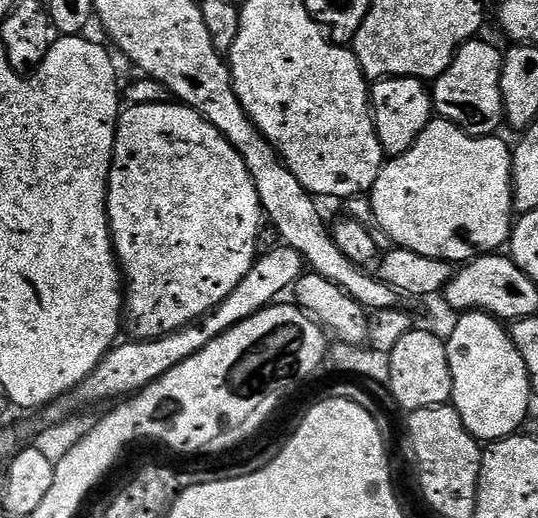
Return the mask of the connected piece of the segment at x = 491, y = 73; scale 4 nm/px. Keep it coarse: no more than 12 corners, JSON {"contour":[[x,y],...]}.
{"contour":[[465,41],[432,85],[469,137],[504,125],[503,50]]}

